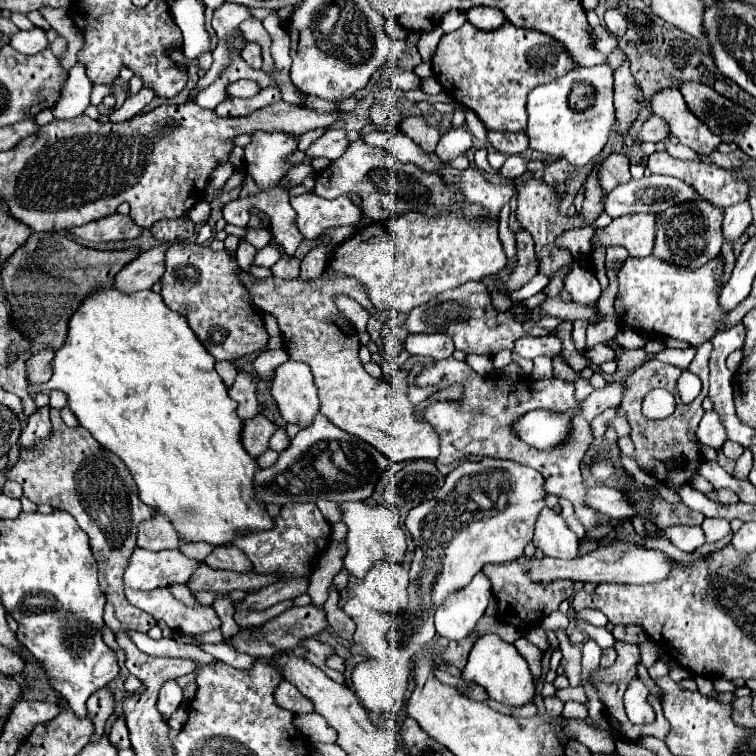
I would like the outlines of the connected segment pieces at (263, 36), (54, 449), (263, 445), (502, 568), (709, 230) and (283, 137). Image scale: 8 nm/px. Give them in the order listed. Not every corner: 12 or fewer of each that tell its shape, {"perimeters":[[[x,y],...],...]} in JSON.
{"perimeters":[[[258,18],[242,22],[246,40],[262,46],[262,58],[270,56],[268,32],[262,28]],[[50,408],[8,478],[72,514],[104,562],[106,626],[146,634],[122,574],[156,512],[116,454]],[[258,414],[244,420],[242,444],[258,458],[268,450],[274,422]],[[488,564],[502,622],[530,630],[574,594],[574,582]],[[704,200],[656,216],[654,256],[704,266],[724,244],[724,210]],[[284,132],[252,134],[246,170],[260,190],[288,172],[296,140]]]}

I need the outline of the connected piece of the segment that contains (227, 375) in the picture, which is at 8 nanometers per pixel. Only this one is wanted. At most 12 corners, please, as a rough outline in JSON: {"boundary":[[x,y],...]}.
{"boundary":[[216,362],[216,372],[230,388],[236,380],[232,362]]}

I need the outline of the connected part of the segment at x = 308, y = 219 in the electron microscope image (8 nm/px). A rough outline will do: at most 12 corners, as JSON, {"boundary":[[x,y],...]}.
{"boundary":[[314,192],[292,198],[308,240],[326,228],[354,226],[360,208],[346,196]]}

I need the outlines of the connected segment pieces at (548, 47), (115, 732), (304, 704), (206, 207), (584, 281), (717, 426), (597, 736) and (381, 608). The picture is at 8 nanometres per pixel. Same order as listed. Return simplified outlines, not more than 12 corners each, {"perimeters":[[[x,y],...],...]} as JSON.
{"perimeters":[[[466,22],[434,76],[486,128],[524,132],[530,90],[576,68],[544,32]],[[124,718],[110,728],[110,742],[116,748],[130,748]],[[288,680],[274,690],[278,706],[300,714],[312,702]],[[196,204],[188,214],[194,224],[210,218],[210,204]],[[574,260],[564,288],[574,302],[596,304],[602,292],[588,262]],[[714,410],[704,414],[696,436],[716,450],[726,442],[722,422]],[[570,720],[564,734],[585,744],[591,753],[614,752],[608,730]],[[376,564],[356,596],[396,618],[408,604],[408,570]]]}

